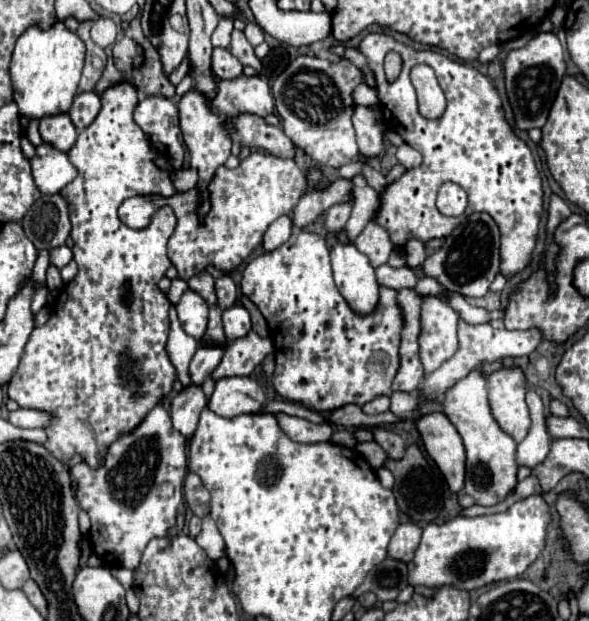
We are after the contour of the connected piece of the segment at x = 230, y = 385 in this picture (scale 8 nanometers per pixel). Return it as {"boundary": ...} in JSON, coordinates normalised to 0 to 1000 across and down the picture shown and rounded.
{"boundary":[[[384,607],[367,614],[367,630],[353,655],[374,671],[404,671],[414,665],[445,662],[448,643],[448,630],[431,610]]]}

